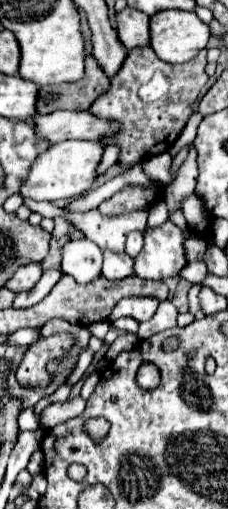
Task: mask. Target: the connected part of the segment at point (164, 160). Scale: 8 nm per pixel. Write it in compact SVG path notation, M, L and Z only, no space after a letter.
M161 153L161 155L153 155L149 159L145 159L141 163L145 175L149 175L149 179L155 179L155 181L161 181L165 185L171 183L171 177L169 177L169 167L171 167L171 155L169 153Z

